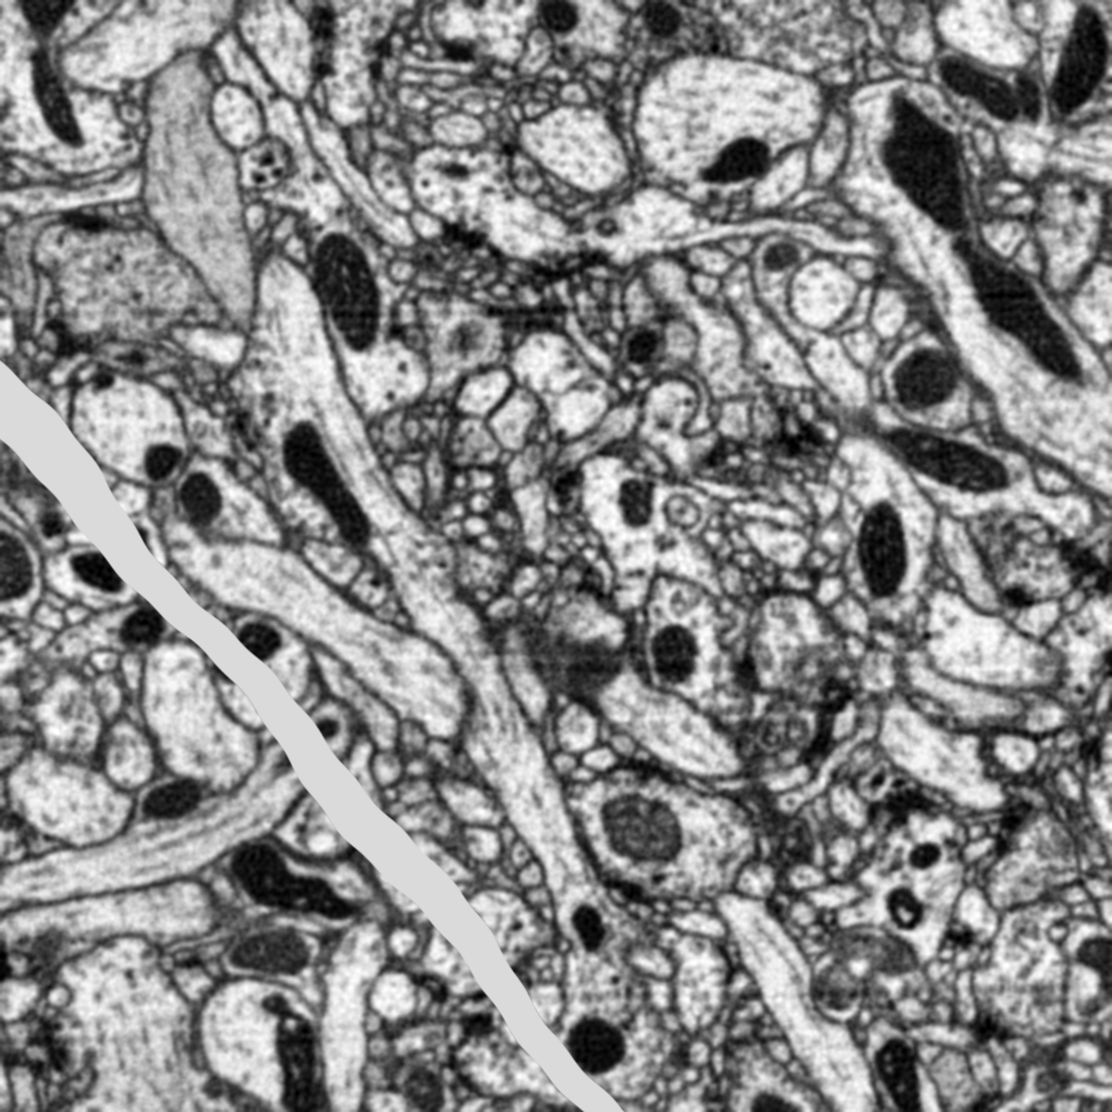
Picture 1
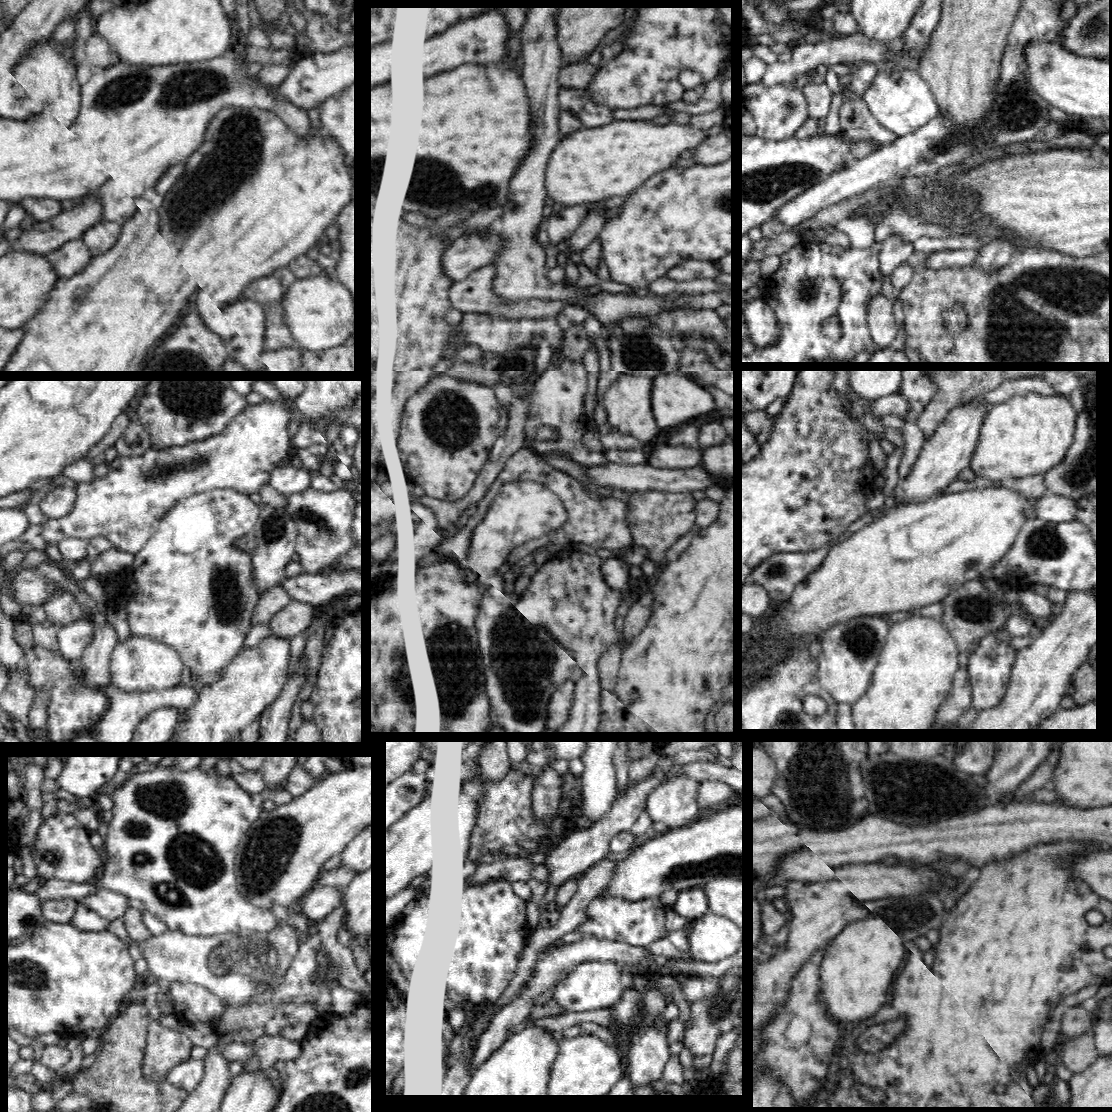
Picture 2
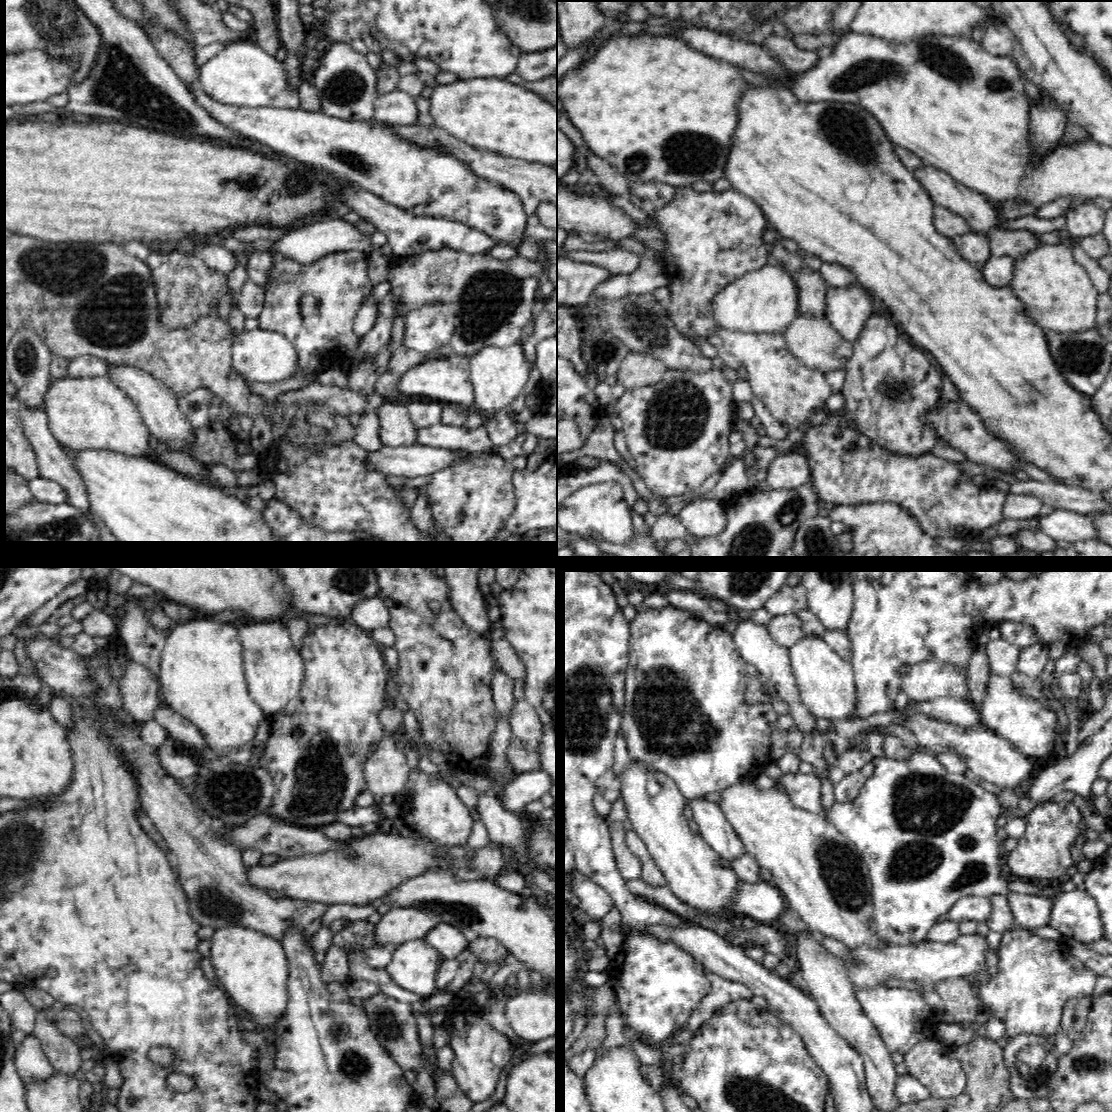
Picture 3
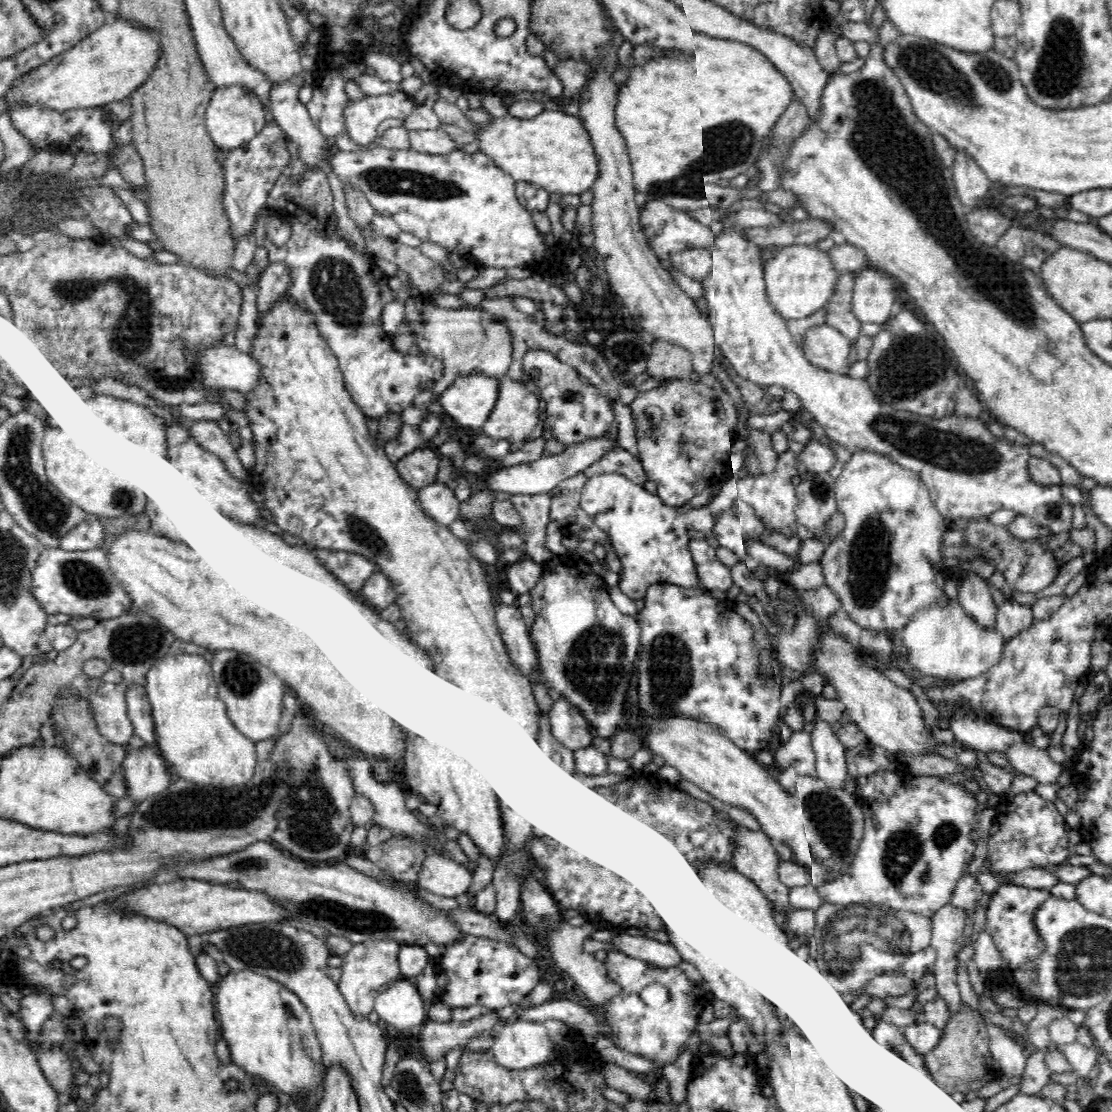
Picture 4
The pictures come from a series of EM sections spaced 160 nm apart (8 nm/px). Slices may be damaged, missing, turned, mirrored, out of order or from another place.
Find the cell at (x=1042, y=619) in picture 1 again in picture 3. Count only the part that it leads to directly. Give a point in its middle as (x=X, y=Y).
(x=1004, y=657)

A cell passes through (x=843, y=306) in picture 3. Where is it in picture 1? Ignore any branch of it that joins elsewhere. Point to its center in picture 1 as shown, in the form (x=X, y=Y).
(x=890, y=311)

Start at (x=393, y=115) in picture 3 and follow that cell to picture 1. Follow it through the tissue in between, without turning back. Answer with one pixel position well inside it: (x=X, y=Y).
(x=460, y=130)

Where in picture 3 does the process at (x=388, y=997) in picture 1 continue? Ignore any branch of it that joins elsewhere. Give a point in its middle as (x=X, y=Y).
(x=414, y=965)

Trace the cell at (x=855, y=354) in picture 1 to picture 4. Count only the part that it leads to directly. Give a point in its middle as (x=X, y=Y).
(x=840, y=315)

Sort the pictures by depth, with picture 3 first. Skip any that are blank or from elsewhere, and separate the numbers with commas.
3, 2, 4, 1

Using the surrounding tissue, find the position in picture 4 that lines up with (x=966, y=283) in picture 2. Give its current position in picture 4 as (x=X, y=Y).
(x=175, y=282)

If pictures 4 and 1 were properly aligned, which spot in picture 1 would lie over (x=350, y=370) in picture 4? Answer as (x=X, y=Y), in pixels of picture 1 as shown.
(x=350, y=361)

